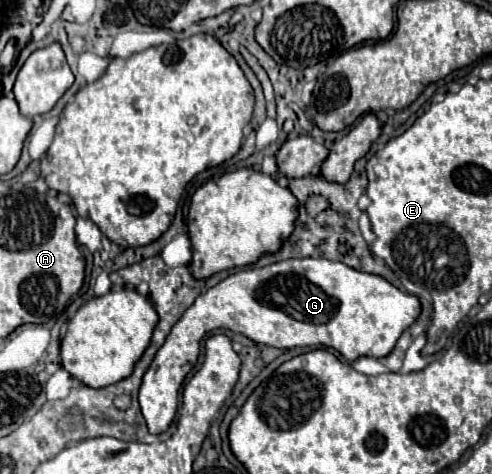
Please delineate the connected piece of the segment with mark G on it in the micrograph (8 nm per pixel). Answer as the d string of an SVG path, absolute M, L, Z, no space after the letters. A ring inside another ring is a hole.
M296 258L284 260L276 264L268 264L264 268L248 268L236 274L230 274L208 292L196 298L196 302L182 314L182 318L174 324L162 348L156 352L148 372L142 378L140 386L140 408L146 418L150 434L162 434L174 420L178 410L178 390L186 378L186 374L194 368L200 356L200 342L210 330L226 328L232 332L240 332L254 342L274 346L274 348L334 348L346 360L356 360L360 356L384 358L392 352L400 334L414 324L420 314L420 302L416 296L398 290L386 278L358 272L342 262L326 260L326 258Z

